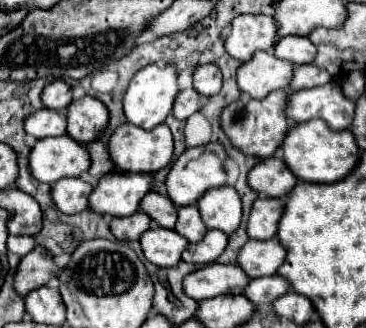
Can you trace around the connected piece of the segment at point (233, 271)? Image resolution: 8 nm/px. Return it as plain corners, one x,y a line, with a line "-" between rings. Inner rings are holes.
210,264
184,278
184,292
194,300
208,300
218,294
244,294
250,278
240,266

